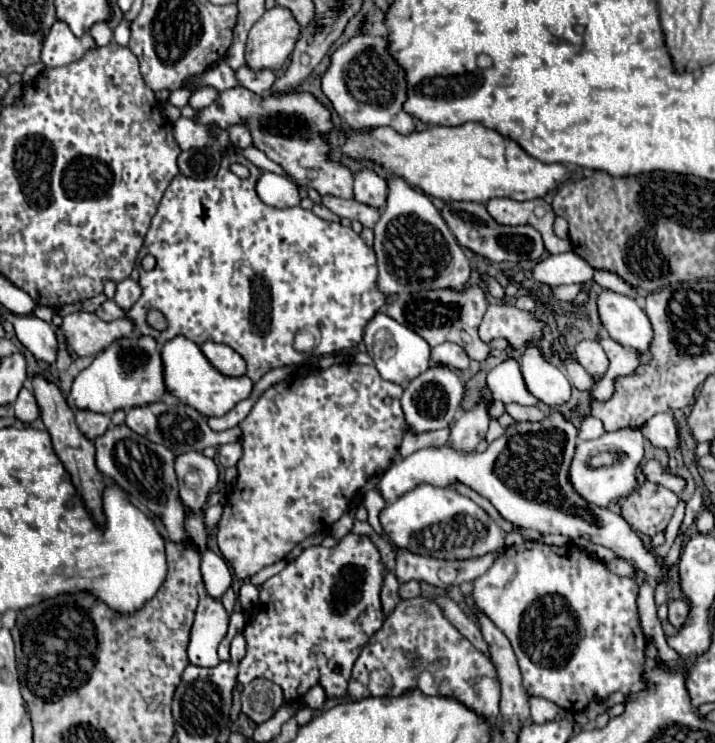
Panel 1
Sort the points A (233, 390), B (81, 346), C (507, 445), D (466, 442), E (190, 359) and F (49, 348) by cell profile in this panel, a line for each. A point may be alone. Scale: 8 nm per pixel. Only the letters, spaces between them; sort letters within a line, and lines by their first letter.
A E
B
C
D
F

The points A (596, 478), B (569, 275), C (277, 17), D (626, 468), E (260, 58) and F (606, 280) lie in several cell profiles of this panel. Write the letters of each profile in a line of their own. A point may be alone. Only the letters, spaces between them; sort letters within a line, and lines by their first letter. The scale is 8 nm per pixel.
A D
B
C E
F

